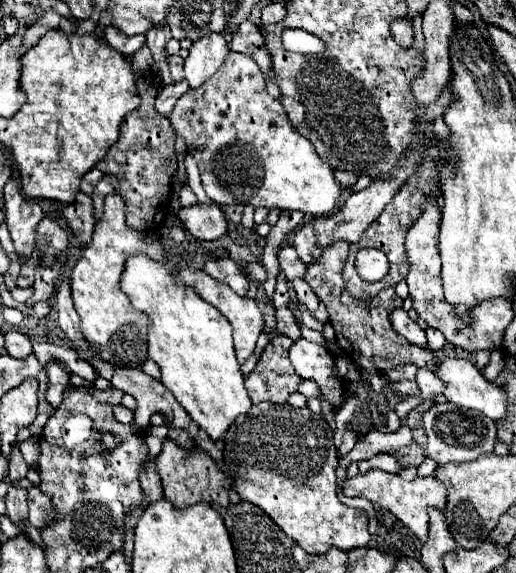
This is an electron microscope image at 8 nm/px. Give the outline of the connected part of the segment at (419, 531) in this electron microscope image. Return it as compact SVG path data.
M370 469L368 473L358 473L352 479L346 479L342 487L344 495L348 497L366 497L372 503L378 503L380 507L388 509L392 515L396 515L420 541L426 541L428 535L428 513L426 507L434 505L438 509L444 509L446 505L446 489L440 481L436 481L434 475L428 477L416 477L416 481L406 481L400 475L386 473L382 469Z

